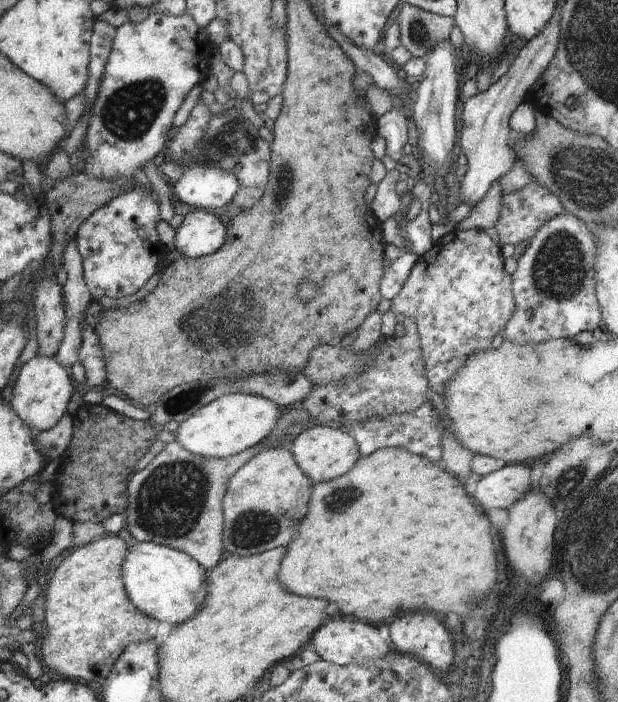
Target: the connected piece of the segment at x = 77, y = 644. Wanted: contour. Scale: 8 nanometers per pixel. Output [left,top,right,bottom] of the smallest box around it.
[37,535,160,683]

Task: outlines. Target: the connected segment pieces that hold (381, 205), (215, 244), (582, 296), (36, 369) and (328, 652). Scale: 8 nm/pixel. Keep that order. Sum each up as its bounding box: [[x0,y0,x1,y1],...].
[[369,169,402,223],[175,209,226,257],[503,212,602,345],[10,356,76,432],[310,620,390,666]]

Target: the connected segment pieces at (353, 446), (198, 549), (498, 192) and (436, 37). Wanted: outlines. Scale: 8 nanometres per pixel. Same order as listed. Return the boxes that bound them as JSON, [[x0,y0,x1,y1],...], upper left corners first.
[[290,425,362,483],[124,442,265,572],[455,180,503,231],[398,3,455,58]]

